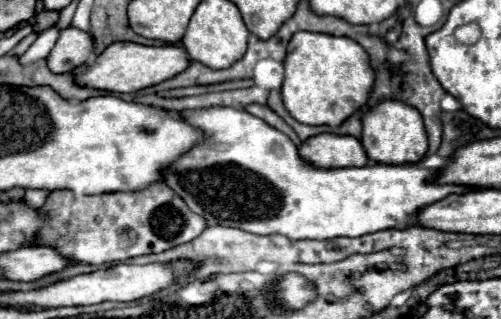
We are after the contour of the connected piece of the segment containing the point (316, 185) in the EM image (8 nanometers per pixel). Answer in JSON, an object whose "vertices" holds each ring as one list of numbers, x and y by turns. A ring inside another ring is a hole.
{"vertices":[[206,108,180,112,192,126,200,128,208,140,184,154,176,164,166,170,166,184,188,204,188,208,208,220,208,226,234,226,252,234,282,234,292,240,314,238,356,238,380,230,404,230,410,228,422,208,450,196,466,194,470,186,440,184,436,182,440,170,420,166,364,166,364,168,334,168,322,170,304,164,298,156,294,142,268,126,264,120,234,108]]}

